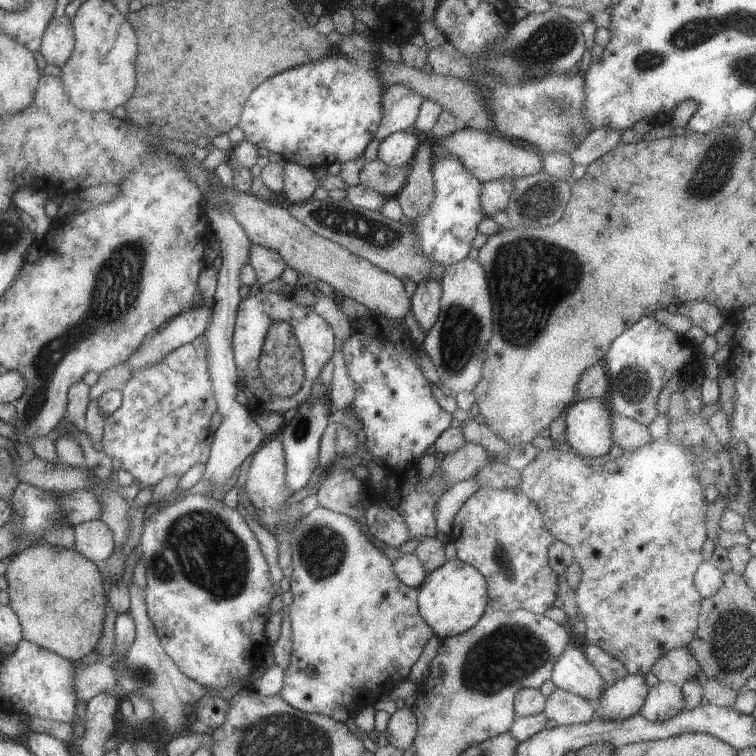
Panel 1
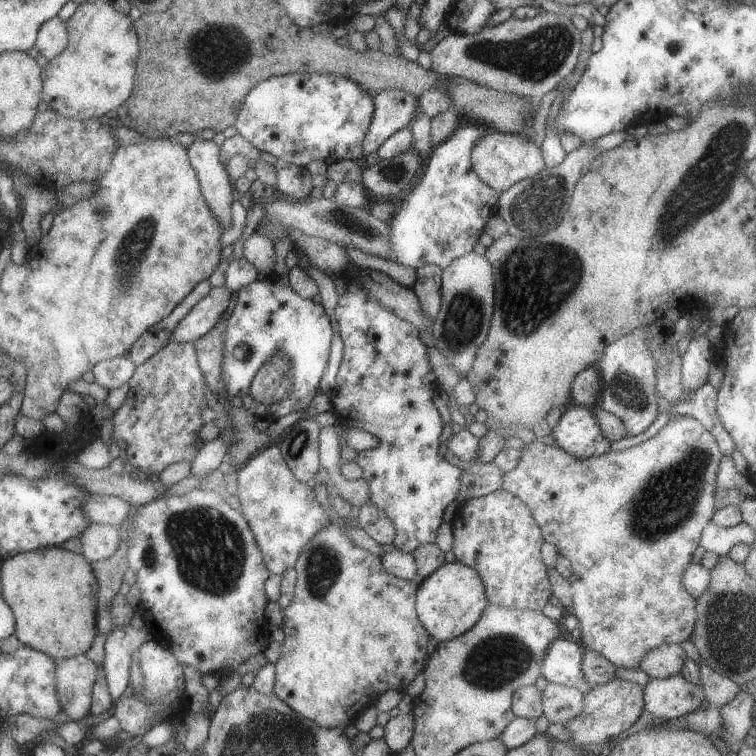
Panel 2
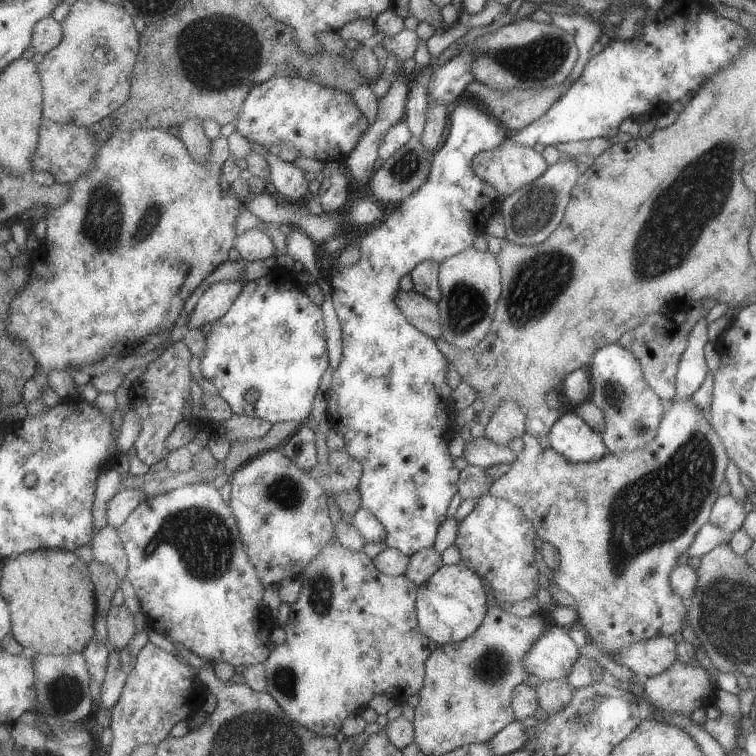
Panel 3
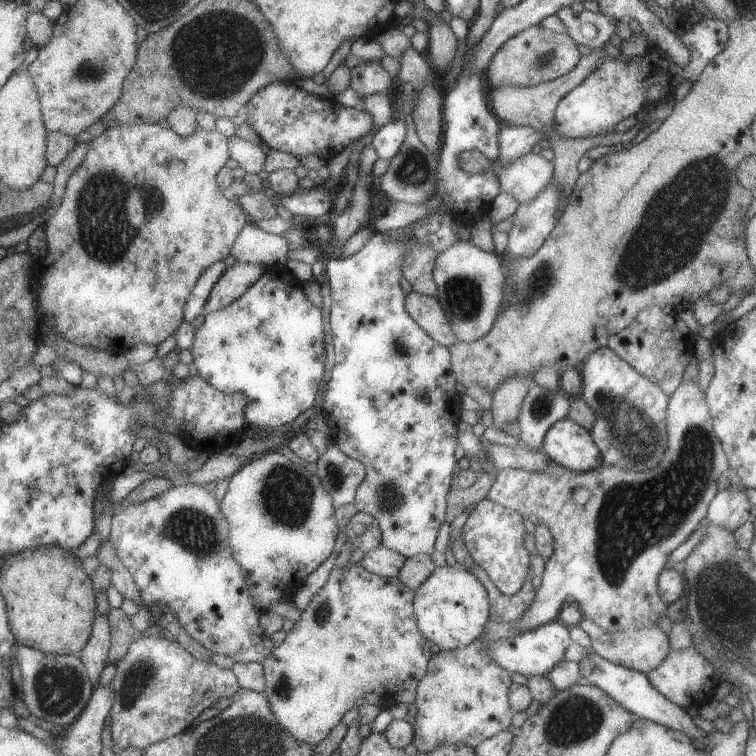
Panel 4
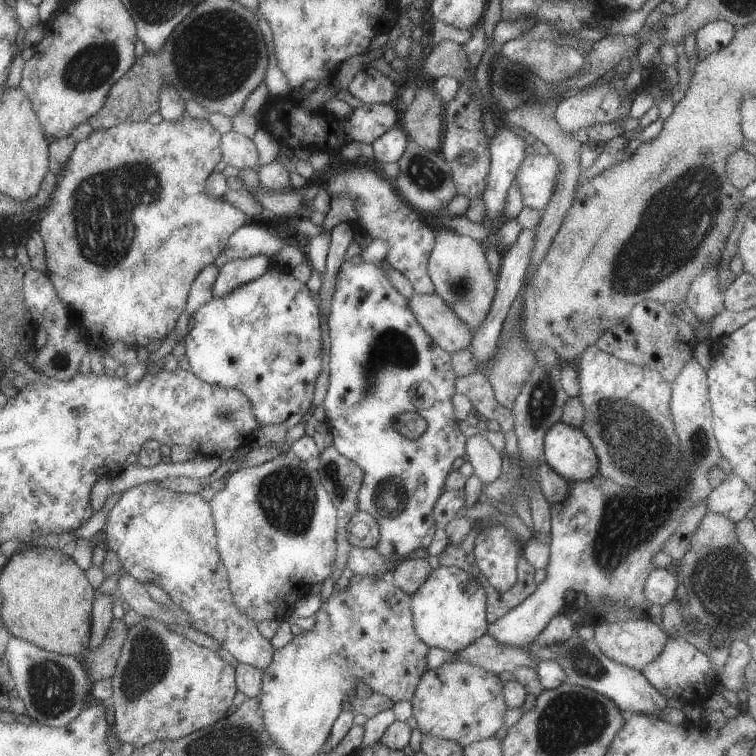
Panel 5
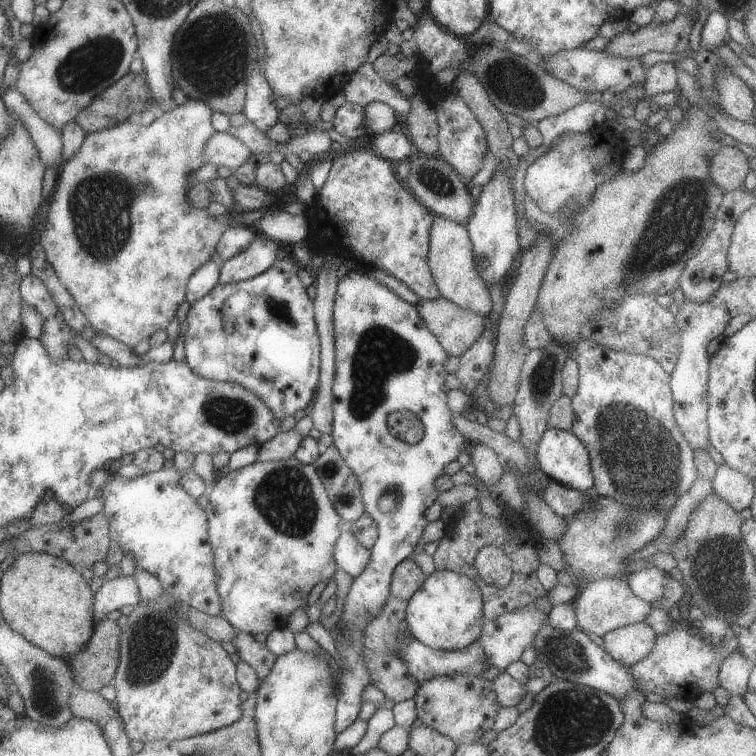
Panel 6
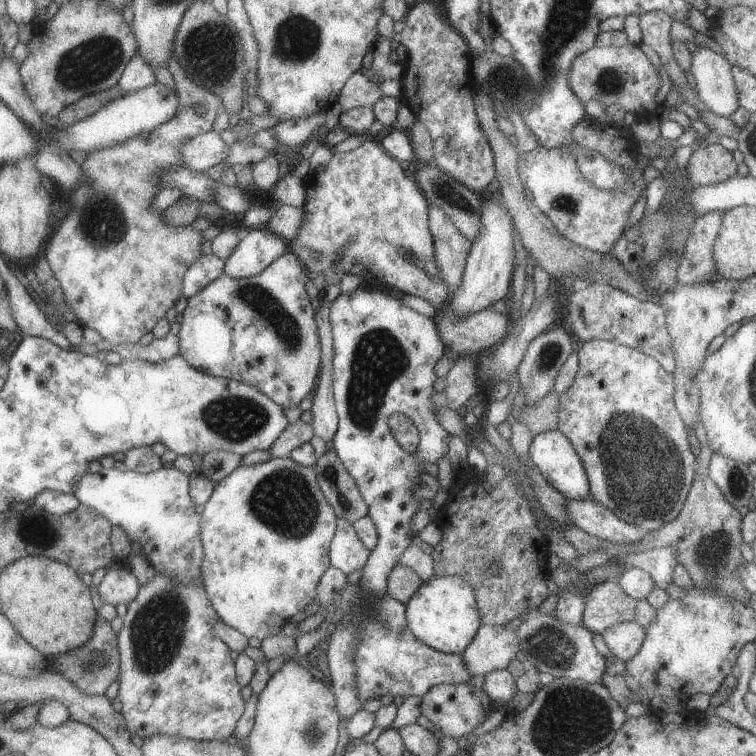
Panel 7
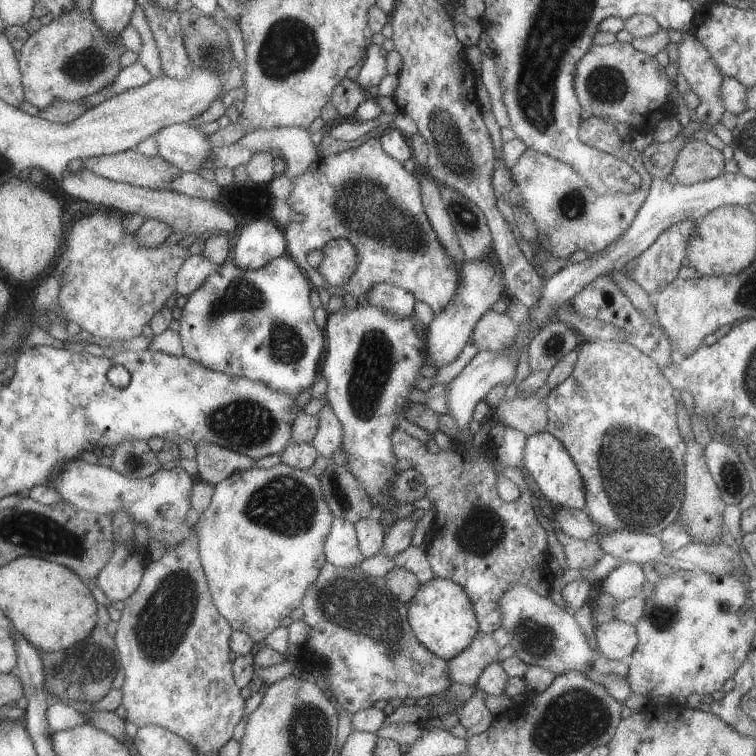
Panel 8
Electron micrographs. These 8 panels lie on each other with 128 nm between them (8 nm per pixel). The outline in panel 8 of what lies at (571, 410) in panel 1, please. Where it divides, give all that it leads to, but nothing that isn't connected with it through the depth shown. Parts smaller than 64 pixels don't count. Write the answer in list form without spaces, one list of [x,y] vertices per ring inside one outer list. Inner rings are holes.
[[[546,430],[526,437],[522,465],[533,478],[537,490],[541,496],[549,502],[552,508],[585,509],[585,488],[583,480],[569,452],[555,436],[551,436]]]

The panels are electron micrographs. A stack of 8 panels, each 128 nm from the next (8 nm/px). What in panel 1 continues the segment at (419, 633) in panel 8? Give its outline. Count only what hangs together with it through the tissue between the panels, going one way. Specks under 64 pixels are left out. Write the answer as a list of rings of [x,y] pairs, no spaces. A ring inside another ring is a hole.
[[[459,559],[445,561],[428,572],[418,586],[419,616],[439,639],[455,636],[469,630],[481,618],[487,606],[486,582],[480,572]]]

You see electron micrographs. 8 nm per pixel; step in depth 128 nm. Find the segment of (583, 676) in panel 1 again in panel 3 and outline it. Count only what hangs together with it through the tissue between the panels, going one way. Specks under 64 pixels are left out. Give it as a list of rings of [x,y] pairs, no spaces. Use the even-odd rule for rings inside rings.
[[[549,622],[549,627],[530,645],[524,655],[524,670],[539,681],[563,680],[578,658],[577,648],[567,630]]]

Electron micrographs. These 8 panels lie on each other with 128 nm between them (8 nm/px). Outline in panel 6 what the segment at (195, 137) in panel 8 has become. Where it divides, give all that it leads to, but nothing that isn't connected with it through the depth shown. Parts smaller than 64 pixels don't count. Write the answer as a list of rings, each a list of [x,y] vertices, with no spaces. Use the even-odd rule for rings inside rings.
[[[214,132],[203,148],[204,160],[218,166],[235,169],[251,155],[231,134]]]

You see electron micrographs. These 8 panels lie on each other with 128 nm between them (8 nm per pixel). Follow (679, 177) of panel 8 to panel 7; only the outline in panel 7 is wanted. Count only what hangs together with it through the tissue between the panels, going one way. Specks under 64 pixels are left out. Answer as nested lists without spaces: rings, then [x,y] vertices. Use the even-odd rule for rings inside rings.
[[[707,143],[689,156],[683,170],[693,186],[713,185],[736,175],[736,163],[725,148]]]

